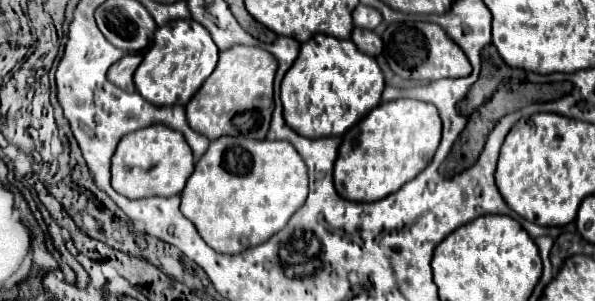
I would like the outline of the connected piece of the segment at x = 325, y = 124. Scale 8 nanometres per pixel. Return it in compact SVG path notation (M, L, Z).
M315 35L301 45L301 53L281 83L283 117L305 137L341 137L381 103L385 89L377 61L361 53L353 41Z

